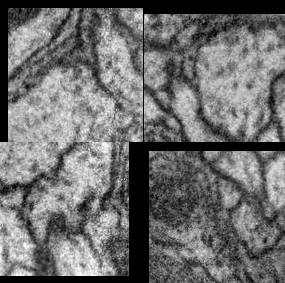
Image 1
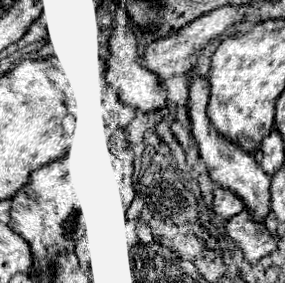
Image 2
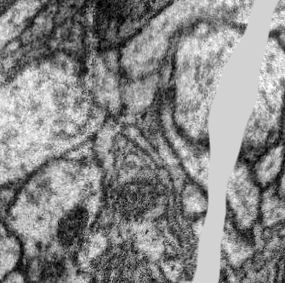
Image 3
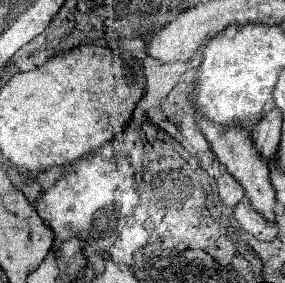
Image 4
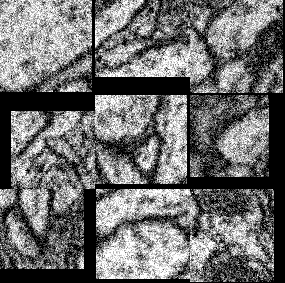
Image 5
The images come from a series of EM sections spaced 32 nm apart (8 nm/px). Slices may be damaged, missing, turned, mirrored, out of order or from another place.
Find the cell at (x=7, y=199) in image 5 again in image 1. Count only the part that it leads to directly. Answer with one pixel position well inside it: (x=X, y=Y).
(x=229, y=197)

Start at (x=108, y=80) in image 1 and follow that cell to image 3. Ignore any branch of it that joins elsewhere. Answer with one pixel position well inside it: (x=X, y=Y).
(x=106, y=88)

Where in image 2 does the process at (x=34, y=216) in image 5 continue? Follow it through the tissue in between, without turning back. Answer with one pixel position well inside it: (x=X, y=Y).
(x=232, y=169)

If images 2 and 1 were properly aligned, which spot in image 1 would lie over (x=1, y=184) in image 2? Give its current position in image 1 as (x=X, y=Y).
(x=29, y=165)

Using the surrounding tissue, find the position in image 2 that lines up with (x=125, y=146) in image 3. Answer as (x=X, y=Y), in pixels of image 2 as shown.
(x=152, y=143)

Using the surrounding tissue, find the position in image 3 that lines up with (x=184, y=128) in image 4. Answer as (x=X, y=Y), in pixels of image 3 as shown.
(x=158, y=144)

